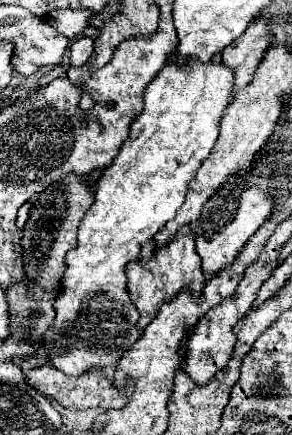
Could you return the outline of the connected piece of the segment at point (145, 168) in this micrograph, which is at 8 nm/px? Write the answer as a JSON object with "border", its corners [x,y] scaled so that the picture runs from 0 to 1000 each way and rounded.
{"border":[[[572,145],[503,195],[490,218],[490,260],[455,278],[449,301],[408,343],[408,356],[380,370],[373,384],[346,393],[346,407],[325,425],[325,467],[305,476],[291,503],[271,517],[271,563],[229,582],[216,669],[182,697],[195,715],[188,752],[154,770],[161,821],[175,825],[175,839],[202,844],[216,857],[277,862],[312,844],[380,844],[483,775],[483,756],[462,752],[476,720],[449,701],[428,664],[428,614],[442,600],[476,595],[483,563],[517,554],[524,540],[572,508],[586,508],[606,480],[634,467],[647,421],[668,411],[675,389],[716,361],[750,315],[750,274],[784,241],[791,195],[798,163],[764,154],[764,145],[675,145],[668,154],[640,154],[640,163],[613,163]]]}

